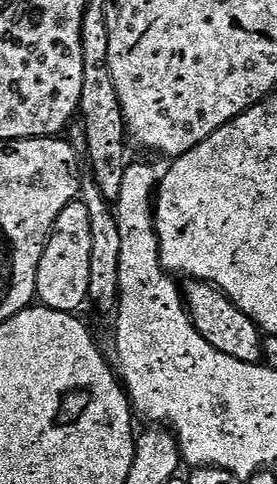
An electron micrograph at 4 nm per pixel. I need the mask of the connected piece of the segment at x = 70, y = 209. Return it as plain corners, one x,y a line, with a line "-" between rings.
79,201
66,205
66,209
58,213
58,221
52,227
38,265
36,299
43,306
76,313
83,303
89,302
90,248
90,213
86,213
86,205

